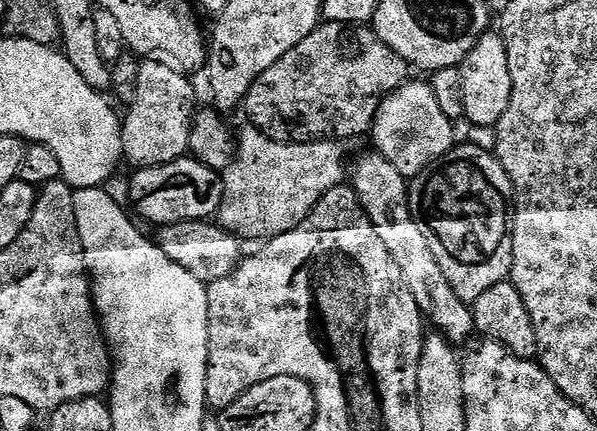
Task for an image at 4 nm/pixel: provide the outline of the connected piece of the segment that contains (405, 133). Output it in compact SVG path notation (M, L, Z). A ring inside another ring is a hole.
M413 80L401 84L382 99L372 129L373 147L407 178L419 176L431 162L440 159L456 144L455 125L444 118L429 83Z

